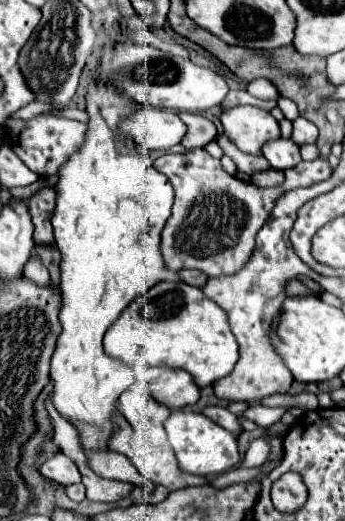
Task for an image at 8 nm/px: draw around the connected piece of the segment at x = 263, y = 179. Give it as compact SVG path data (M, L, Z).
M270 169L268 173L254 173L252 175L252 183L256 187L278 187L278 185L282 185L282 181L284 181L284 173L276 171L276 169Z

